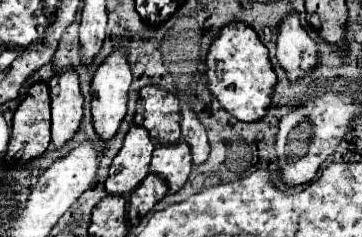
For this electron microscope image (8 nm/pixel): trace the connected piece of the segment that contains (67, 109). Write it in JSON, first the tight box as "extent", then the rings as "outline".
{"extent":[48,68,84,148],"outline":[[[66,68],[52,76],[48,88],[52,98],[52,144],[60,148],[74,136],[82,120],[84,98],[80,78],[74,68]]]}

